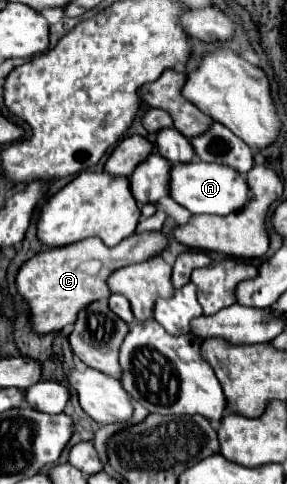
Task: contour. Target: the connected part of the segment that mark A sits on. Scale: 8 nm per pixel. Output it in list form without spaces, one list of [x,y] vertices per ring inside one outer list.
[[[197,159],[189,163],[175,163],[171,167],[169,195],[187,211],[209,215],[229,215],[249,203],[247,183],[237,171],[231,171],[231,167],[219,167],[217,163],[203,163]]]

